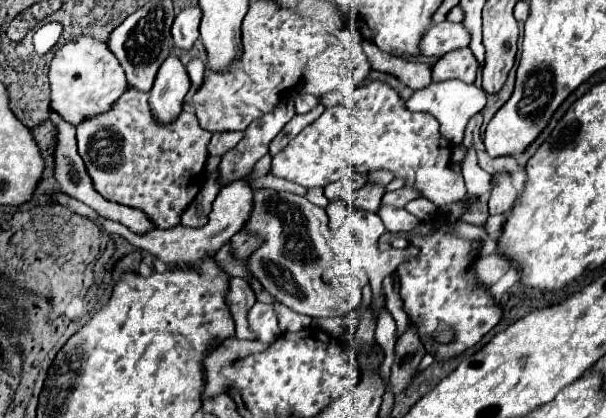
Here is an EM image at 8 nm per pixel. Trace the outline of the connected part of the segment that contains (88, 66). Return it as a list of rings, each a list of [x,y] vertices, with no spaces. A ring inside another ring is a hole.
[[[77,36],[55,50],[49,64],[49,86],[51,110],[63,116],[69,124],[77,126],[81,120],[109,112],[109,108],[113,108],[113,104],[127,90],[127,80],[121,64],[105,42],[93,36]]]

